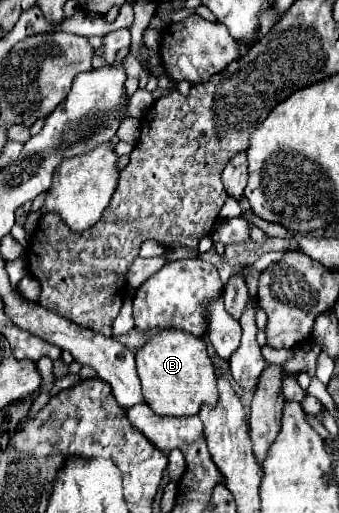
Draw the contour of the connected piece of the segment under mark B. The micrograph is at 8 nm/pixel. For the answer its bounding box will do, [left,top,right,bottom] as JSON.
[135,329,219,417]

